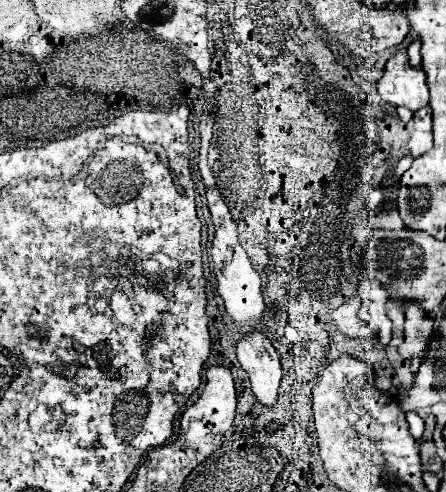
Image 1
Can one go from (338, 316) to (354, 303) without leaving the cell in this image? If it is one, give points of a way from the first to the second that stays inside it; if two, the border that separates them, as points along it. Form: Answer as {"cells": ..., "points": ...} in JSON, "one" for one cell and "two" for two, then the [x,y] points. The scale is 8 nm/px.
{"cells":"one","points":[[346,311]]}

